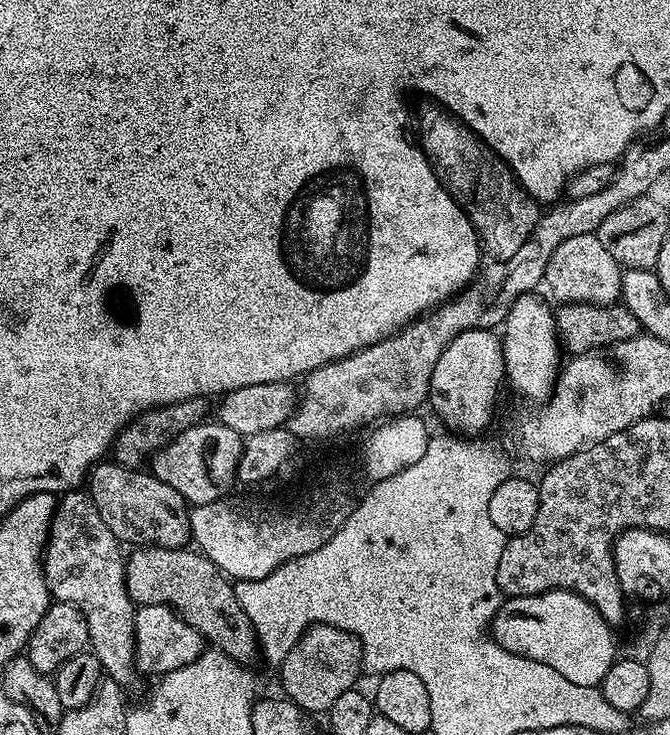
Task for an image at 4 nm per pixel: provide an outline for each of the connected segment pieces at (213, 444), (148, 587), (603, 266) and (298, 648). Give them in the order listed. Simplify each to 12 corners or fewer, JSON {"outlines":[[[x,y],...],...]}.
{"outlines":[[[195,424],[150,471],[189,505],[223,501],[245,437]],[[188,546],[137,547],[133,604],[169,604],[245,666],[256,631],[233,581]],[[595,234],[566,238],[542,284],[560,304],[615,304],[620,264]],[[313,624],[279,665],[305,714],[327,713],[362,676],[354,634]]]}

